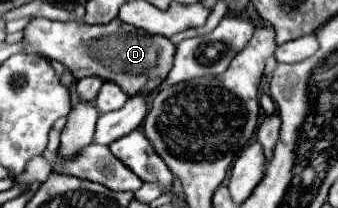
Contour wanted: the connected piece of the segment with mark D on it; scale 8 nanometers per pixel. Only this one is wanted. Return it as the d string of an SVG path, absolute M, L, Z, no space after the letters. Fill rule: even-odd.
M33 19L25 27L25 53L37 53L47 59L57 59L63 63L77 79L81 77L99 77L103 81L113 81L133 97L133 93L151 93L167 77L175 45L161 35L145 33L131 25L125 25L121 19L113 19L107 25L87 25L79 21L51 21L51 19Z

